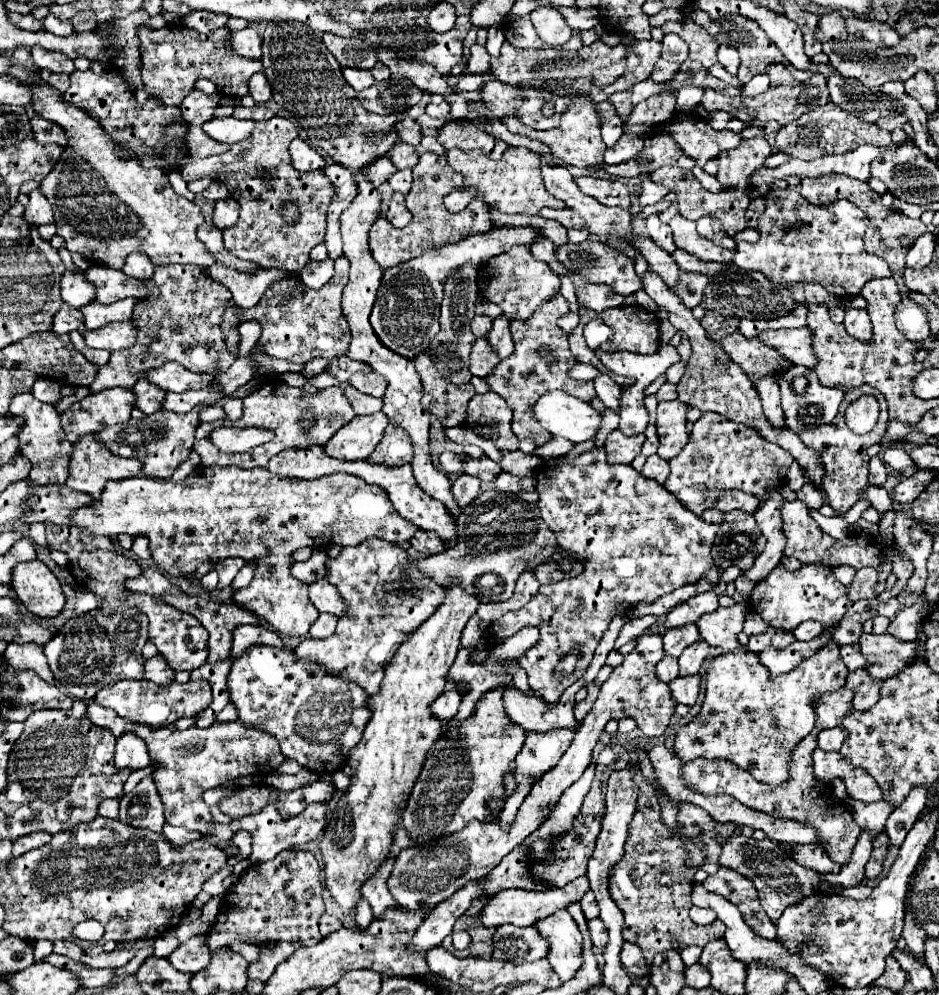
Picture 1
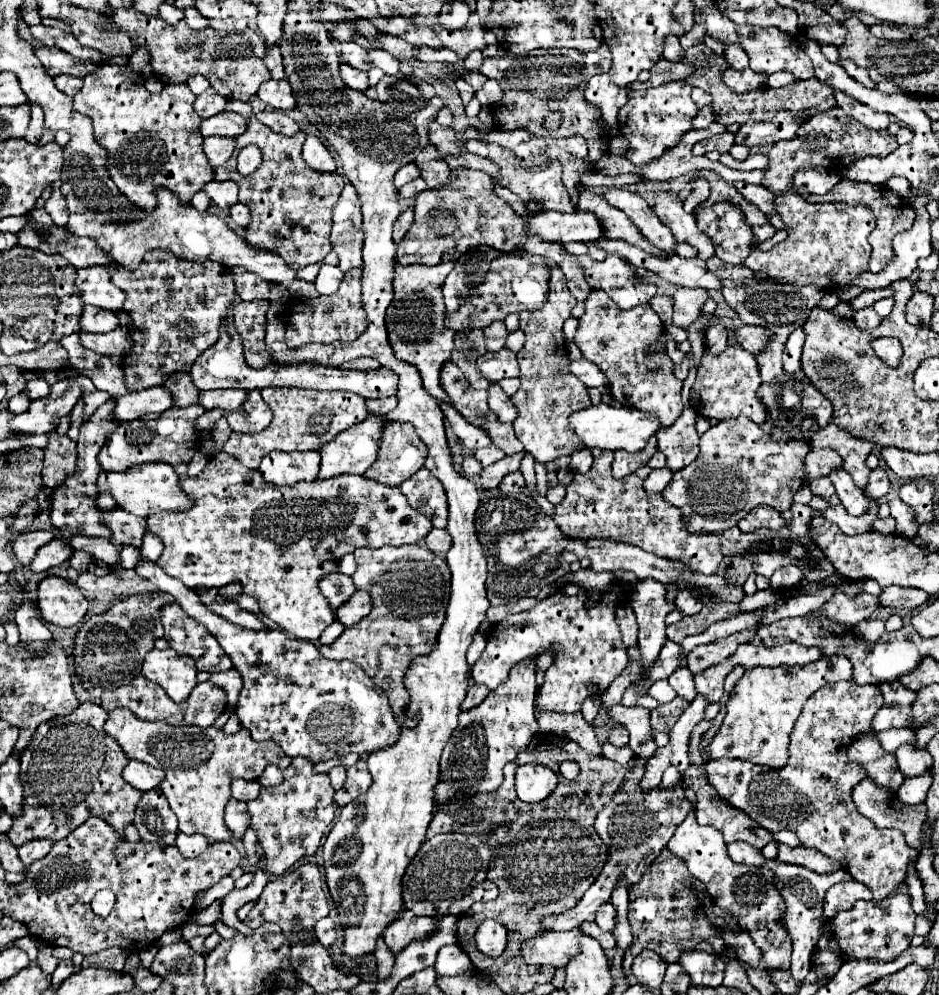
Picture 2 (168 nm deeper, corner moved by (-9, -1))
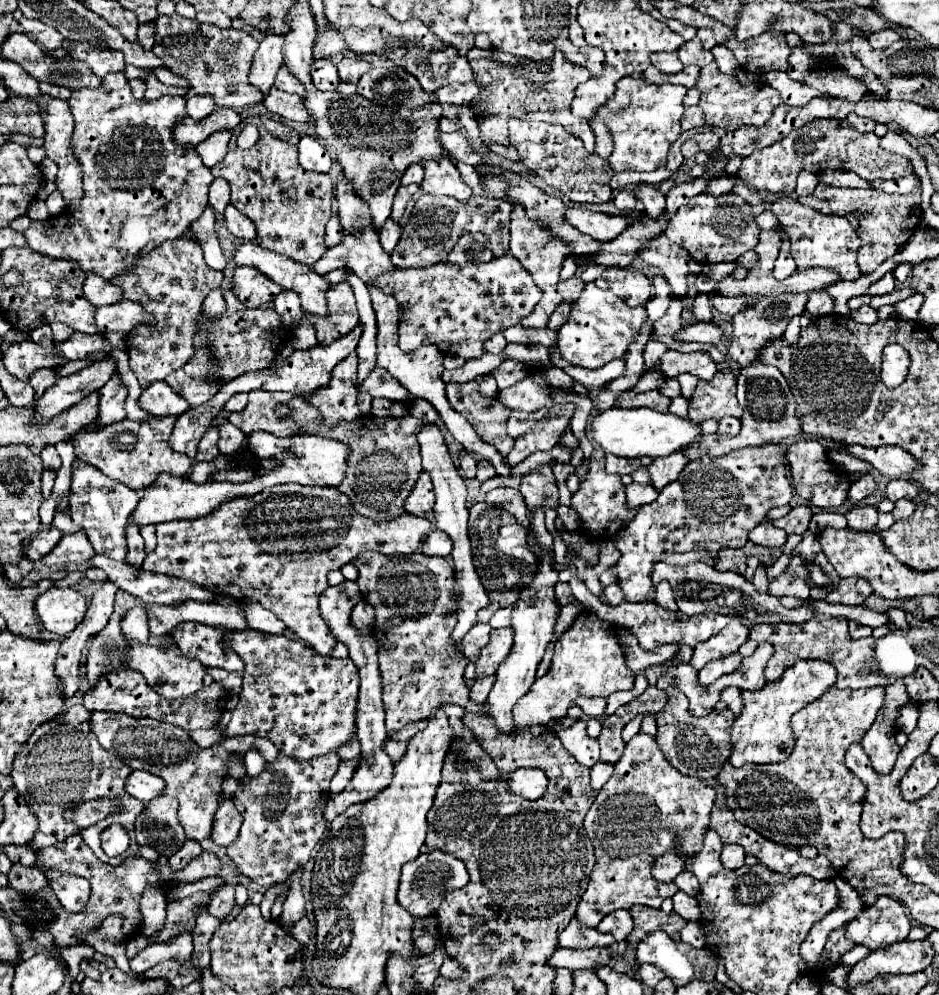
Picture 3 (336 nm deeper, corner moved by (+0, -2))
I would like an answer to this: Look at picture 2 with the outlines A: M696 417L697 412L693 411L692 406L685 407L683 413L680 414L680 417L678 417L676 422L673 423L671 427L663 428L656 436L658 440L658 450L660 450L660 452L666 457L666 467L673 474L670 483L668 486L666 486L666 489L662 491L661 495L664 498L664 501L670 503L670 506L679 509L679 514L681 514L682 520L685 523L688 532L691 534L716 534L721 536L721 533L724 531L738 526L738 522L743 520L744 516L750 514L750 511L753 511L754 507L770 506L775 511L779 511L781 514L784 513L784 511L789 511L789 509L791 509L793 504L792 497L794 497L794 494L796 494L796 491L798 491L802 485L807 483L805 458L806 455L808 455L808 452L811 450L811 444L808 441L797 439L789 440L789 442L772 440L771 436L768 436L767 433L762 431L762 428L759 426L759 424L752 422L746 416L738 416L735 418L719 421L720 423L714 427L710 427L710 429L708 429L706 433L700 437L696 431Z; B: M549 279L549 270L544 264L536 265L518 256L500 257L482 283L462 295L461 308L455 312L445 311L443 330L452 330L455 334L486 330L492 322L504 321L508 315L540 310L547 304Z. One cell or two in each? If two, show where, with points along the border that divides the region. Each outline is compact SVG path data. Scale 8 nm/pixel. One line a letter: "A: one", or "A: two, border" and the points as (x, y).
A: two, border (700, 437), (696, 458), (679, 470), (676, 470), (673, 474)
B: one

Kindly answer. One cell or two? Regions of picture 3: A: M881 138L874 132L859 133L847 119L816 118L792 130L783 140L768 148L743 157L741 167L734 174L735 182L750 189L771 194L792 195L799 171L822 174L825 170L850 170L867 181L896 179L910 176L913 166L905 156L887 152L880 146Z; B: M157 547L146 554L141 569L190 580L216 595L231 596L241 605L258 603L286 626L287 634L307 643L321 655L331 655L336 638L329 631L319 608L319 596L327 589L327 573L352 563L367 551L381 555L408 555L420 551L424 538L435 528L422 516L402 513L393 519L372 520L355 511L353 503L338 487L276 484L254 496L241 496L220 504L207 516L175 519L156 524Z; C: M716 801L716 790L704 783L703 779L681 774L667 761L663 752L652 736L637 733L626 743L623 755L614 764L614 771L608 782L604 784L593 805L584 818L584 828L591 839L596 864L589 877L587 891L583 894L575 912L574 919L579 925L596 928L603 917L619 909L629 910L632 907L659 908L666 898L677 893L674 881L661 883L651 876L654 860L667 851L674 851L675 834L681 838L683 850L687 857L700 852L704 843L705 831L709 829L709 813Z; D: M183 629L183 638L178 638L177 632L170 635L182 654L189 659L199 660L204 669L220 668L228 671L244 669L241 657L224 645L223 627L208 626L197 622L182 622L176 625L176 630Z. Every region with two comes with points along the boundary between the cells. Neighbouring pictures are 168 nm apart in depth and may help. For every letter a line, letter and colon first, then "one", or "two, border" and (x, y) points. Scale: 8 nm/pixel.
A: one
B: one
C: one
D: one

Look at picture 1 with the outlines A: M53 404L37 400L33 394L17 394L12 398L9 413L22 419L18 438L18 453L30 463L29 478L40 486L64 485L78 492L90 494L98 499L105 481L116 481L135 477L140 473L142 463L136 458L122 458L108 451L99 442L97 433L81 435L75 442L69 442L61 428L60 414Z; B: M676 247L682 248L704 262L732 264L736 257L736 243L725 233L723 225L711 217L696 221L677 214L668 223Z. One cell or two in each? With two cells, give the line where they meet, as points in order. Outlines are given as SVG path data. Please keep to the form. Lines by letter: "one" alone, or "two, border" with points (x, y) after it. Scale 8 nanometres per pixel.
A: two, border (72, 443), (68, 458), (68, 474), (64, 484)
B: two, border (696, 221), (695, 228), (702, 236), (721, 247), (735, 249)

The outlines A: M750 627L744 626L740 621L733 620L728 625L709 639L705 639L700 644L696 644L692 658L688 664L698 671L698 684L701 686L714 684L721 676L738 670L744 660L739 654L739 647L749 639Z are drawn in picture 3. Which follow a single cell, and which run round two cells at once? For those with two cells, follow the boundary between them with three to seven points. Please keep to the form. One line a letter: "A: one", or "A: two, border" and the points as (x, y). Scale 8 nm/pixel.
A: two, border (737, 651), (709, 661), (697, 670)

